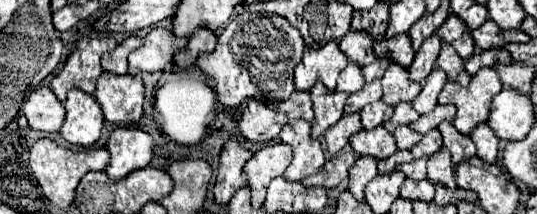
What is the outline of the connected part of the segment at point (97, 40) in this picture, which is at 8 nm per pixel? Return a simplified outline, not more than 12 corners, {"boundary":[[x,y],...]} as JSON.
{"boundary":[[87,33],[53,77],[53,93],[93,93],[103,73],[101,55],[115,49],[109,33]]}

